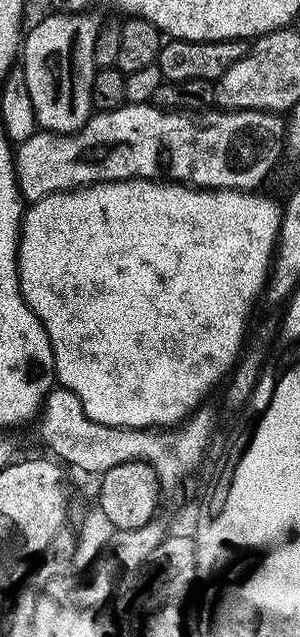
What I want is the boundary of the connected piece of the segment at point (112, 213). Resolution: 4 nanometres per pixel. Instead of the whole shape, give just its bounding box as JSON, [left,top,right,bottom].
[18,180,284,428]

